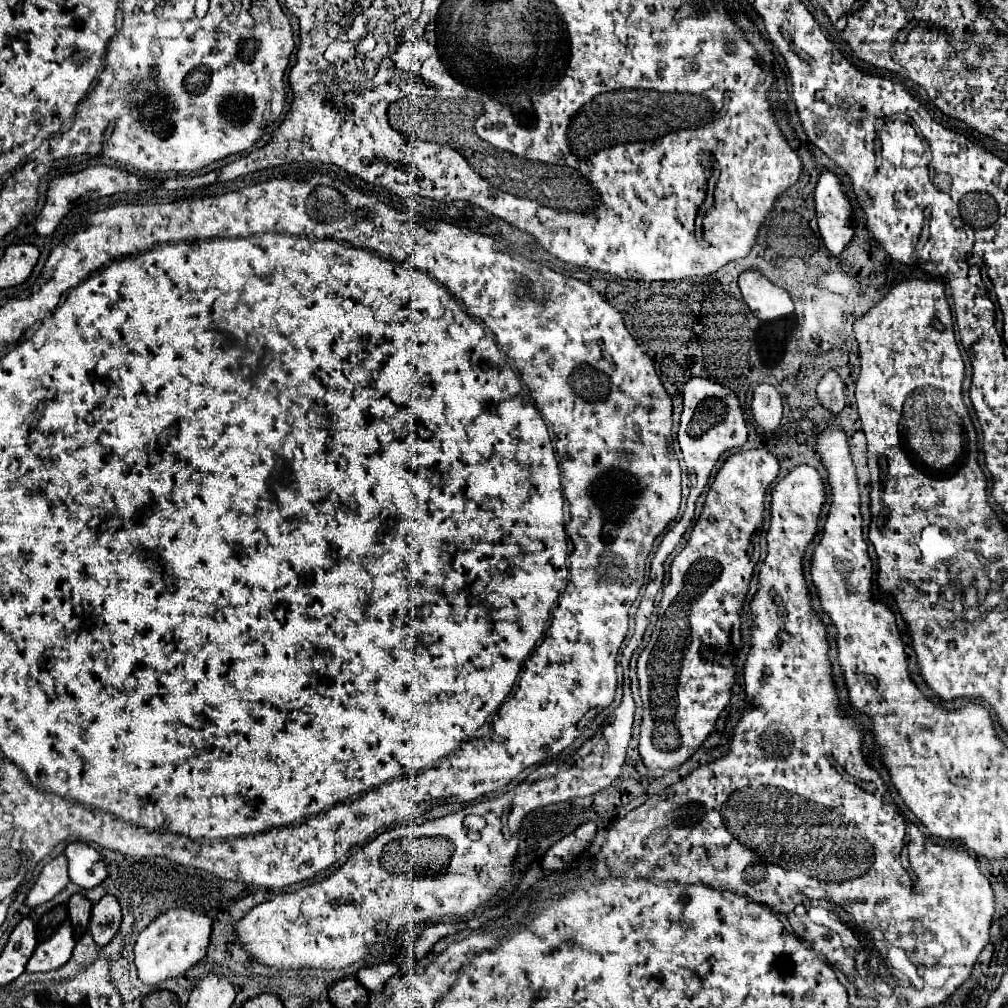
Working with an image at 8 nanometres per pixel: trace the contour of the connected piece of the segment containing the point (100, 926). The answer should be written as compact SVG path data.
M103 896L97 904L93 904L91 910L91 922L89 930L93 936L93 942L97 946L109 944L109 940L115 936L121 924L121 908L115 896Z

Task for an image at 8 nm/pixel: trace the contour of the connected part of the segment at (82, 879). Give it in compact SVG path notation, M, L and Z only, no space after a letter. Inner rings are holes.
M71 842L65 848L69 862L69 878L79 888L95 888L107 878L107 866L99 852L85 842Z

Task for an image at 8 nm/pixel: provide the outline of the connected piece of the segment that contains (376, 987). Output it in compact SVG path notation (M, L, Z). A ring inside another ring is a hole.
M379 962L371 968L363 968L357 972L357 980L369 990L369 992L383 992L385 982L397 974L397 964L393 962Z

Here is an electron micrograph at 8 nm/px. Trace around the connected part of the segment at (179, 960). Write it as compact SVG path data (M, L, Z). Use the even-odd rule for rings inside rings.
M173 908L159 918L155 918L135 942L135 966L139 970L139 980L149 986L157 986L163 980L175 978L195 964L199 964L209 946L211 934L211 918L205 914L197 914L185 908Z

